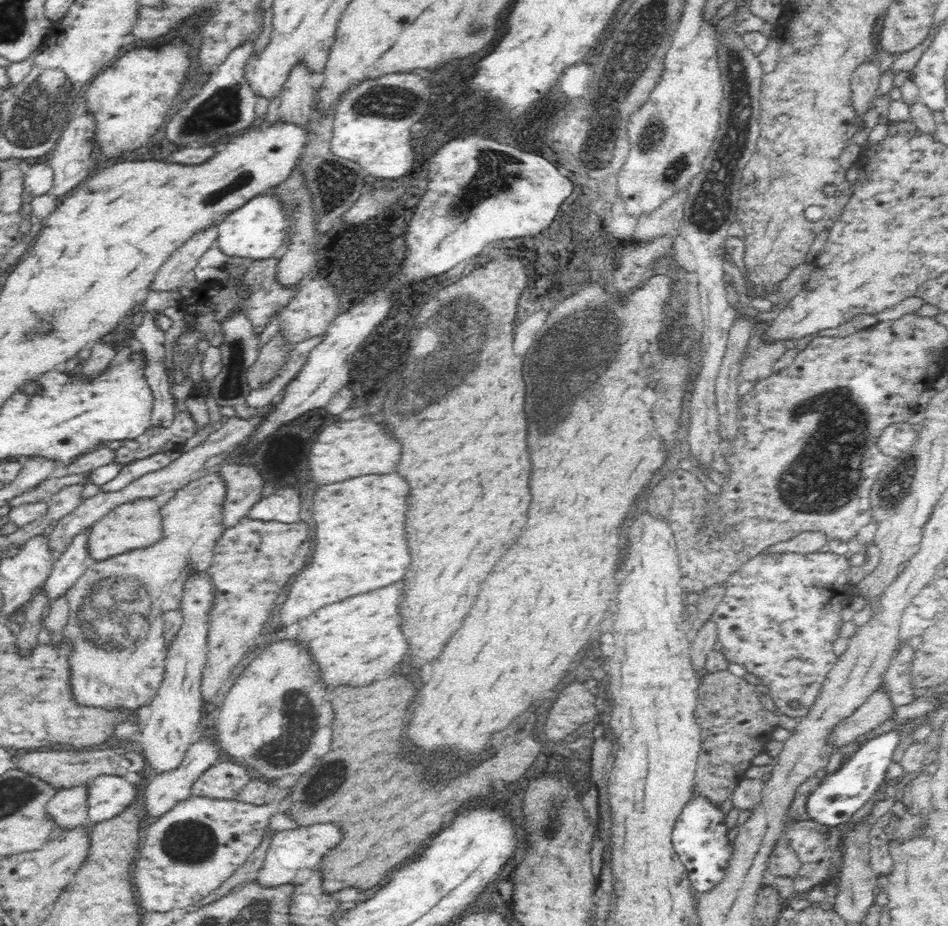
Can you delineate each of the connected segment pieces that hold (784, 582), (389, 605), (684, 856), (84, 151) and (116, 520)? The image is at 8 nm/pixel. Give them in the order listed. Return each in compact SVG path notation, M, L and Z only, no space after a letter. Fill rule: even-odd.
M764 550L762 553L756 554L754 557L748 558L737 570L735 570L726 580L725 589L726 592L722 597L722 600L717 604L715 611L711 615L711 620L714 621L717 627L717 641L720 644L720 651L726 660L730 664L741 664L744 666L748 673L754 674L761 678L762 683L768 687L769 695L772 697L776 708L778 708L783 714L792 716L798 720L799 717L803 717L812 706L812 703L816 702L816 698L820 696L821 686L826 680L826 675L830 672L830 669L837 661L837 656L832 649L833 640L838 636L840 626L844 623L842 620L842 610L844 604L842 600L846 600L844 596L840 596L834 588L832 588L832 582L834 584L840 584L842 580L847 580L846 575L849 572L848 560L842 555L833 554L829 552L812 552L812 554L795 554L794 552L782 552L782 554L769 554ZM790 702L800 702L800 708L790 707Z
M402 580L378 592L320 608L300 622L298 638L306 642L312 660L320 668L320 678L328 686L368 686L402 660L408 642L400 632L400 600Z
M694 793L690 802L682 808L680 816L676 818L671 834L672 846L686 867L696 895L710 891L722 880L734 852L733 843L726 837L728 831L724 824L725 817L720 807L710 803L706 797Z
M90 111L84 112L81 117L71 119L65 124L62 134L52 149L52 154L48 158L46 164L53 170L53 194L62 196L70 193L71 190L78 186L82 181L88 178L90 166L92 162L92 140L94 139L94 130L96 130L96 121L94 121L93 114Z
M137 498L115 506L106 516L89 527L87 542L91 561L102 561L114 556L146 548L162 536L161 502L157 498Z

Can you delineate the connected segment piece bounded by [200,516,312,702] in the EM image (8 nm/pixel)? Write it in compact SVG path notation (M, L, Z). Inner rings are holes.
M247 516L240 518L236 526L223 528L220 540L214 547L214 557L210 568L207 570L211 577L211 583L216 590L216 598L213 602L212 612L209 612L210 624L207 638L207 659L201 676L201 693L205 702L210 702L224 678L230 676L234 666L244 658L244 654L254 646L254 640L260 636L262 626L268 620L268 614L276 608L278 596L282 594L286 582L290 576L294 576L310 558L312 554L312 538L310 528L306 522L298 520L292 524L276 522L275 520L252 520Z

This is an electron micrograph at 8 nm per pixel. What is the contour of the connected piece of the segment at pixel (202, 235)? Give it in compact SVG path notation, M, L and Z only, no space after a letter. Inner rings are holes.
M211 229L202 230L196 236L192 236L192 240L177 248L162 264L148 288L164 291L176 290L182 286L185 279L191 276L199 258L215 245L216 234L218 232Z

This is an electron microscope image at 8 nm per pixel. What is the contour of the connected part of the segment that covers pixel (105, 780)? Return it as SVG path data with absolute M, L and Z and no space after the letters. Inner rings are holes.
M102 775L89 783L87 813L90 823L118 816L128 805L140 802L142 784L131 784L124 776Z

